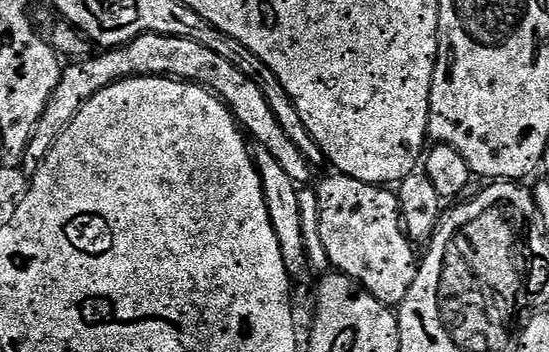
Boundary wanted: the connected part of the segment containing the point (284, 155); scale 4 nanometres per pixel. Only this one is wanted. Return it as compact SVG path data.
M149 32L140 34L140 38L132 38L132 42L121 44L118 48L107 48L97 54L99 56L90 54L85 58L75 59L63 67L60 82L56 82L56 90L52 90L52 98L48 98L44 114L40 114L40 122L36 122L36 130L28 142L28 150L24 150L21 167L23 173L33 174L40 170L44 158L52 154L52 146L60 142L60 134L64 134L64 130L72 126L72 118L80 114L84 102L88 102L93 96L100 94L100 90L112 86L116 81L131 80L134 76L168 76L172 80L185 80L210 89L219 100L228 105L239 125L252 138L254 135L253 141L266 147L269 154L280 162L290 179L302 182L312 173L312 167L305 160L304 154L292 144L288 135L284 134L283 127L265 101L254 77L244 73L208 46L190 38Z

